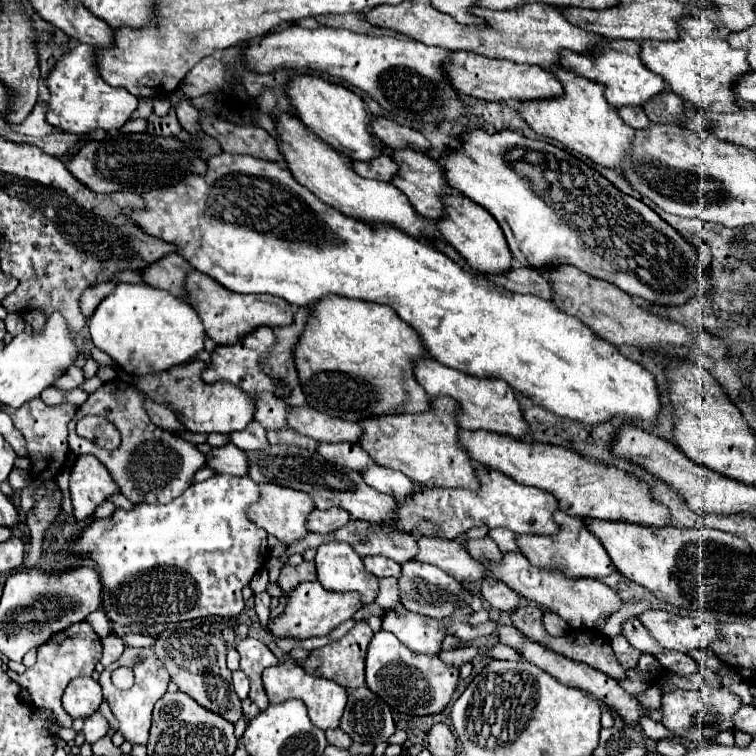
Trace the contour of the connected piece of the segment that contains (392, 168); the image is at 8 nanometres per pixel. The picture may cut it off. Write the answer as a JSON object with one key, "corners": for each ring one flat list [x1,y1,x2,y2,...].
{"corners":[[380,154,370,162,354,162,354,170,362,178,376,178,382,182,390,182,398,172,398,162,388,154]]}

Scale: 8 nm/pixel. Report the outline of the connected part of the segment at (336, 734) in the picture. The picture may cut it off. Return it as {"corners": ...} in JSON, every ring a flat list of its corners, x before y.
{"corners":[[340,728,326,732,326,738,328,738,328,744,332,744,336,748,342,748,342,750,348,750,350,744,352,744,352,740]]}

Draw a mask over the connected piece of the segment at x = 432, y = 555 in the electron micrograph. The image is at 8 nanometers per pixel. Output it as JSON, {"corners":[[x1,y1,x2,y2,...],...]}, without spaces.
{"corners":[[420,536,416,544,418,552,412,560,434,564,462,582,480,580,486,576,484,564,478,564,478,560,474,560,468,552,462,552,458,544,450,544,450,540,426,540]]}

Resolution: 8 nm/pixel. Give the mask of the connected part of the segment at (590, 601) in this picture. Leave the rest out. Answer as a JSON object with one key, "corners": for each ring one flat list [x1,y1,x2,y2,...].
{"corners":[[504,554,502,564,490,564,490,572,494,578,506,582,510,588,514,588,520,596,526,600,534,600,542,604,544,608,550,608,560,618,564,618,572,628,594,628,598,620,608,618,622,610,624,600,618,596,616,590,606,586,600,580,570,580,562,574,546,572,540,568,534,568,524,554]]}

